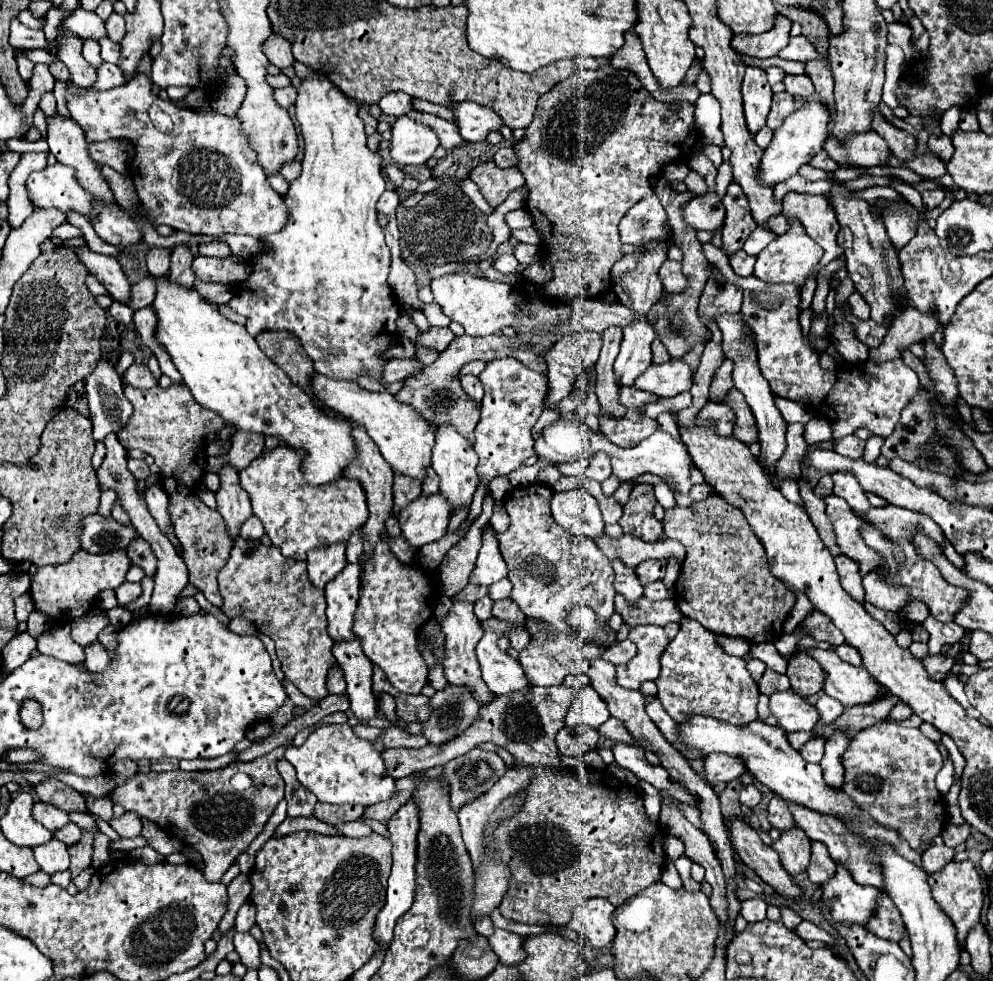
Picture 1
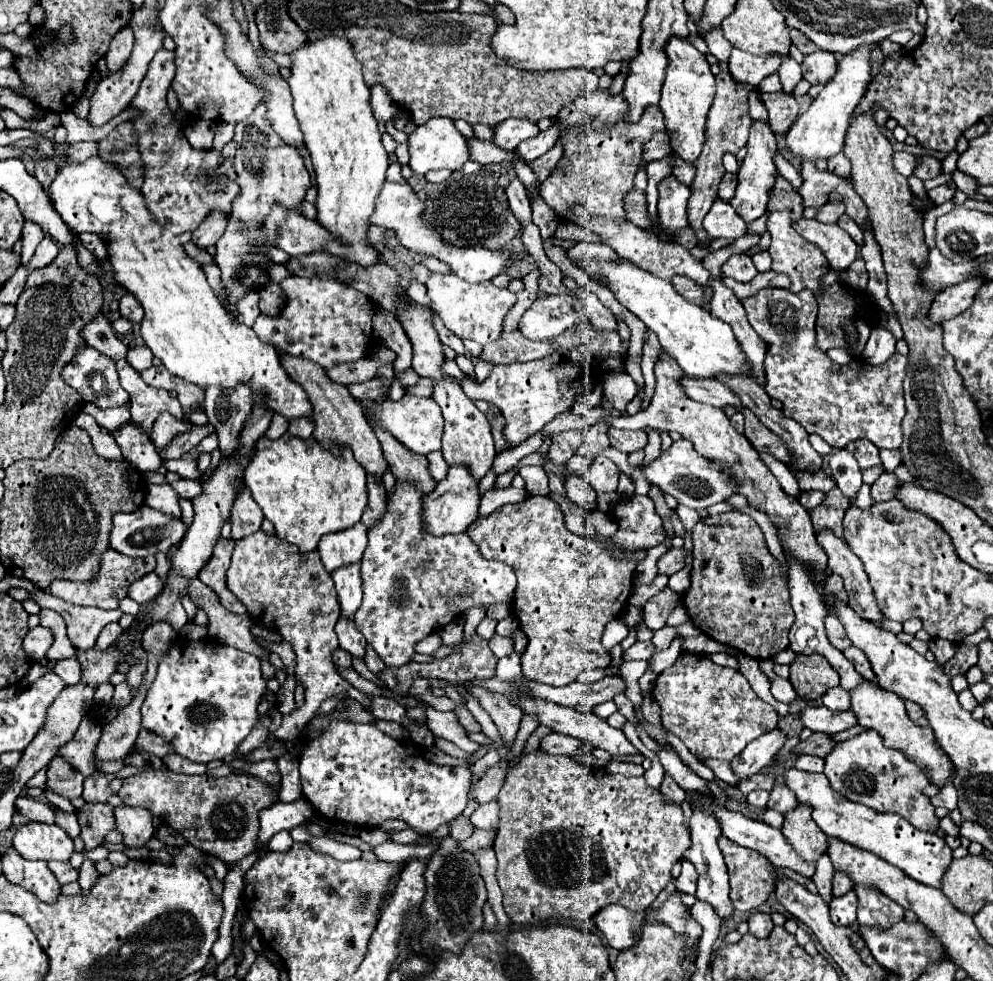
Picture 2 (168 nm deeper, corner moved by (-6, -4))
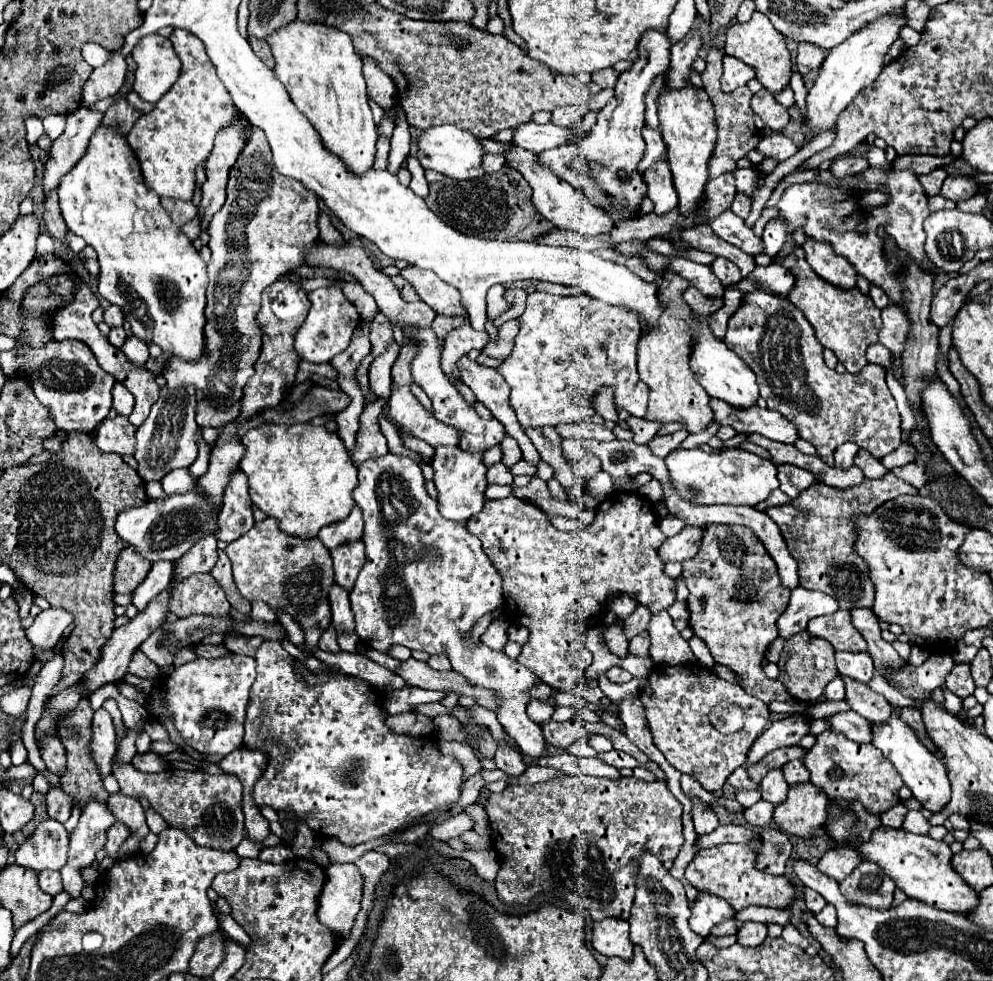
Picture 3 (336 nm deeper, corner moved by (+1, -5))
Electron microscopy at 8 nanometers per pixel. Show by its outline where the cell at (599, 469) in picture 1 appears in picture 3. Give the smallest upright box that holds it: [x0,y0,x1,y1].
[587,470,613,500]

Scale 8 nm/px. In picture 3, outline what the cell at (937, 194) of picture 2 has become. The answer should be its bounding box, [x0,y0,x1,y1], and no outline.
[941,176,977,202]

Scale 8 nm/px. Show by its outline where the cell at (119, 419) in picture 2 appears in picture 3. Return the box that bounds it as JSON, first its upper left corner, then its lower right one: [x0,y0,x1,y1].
[111,382,133,416]

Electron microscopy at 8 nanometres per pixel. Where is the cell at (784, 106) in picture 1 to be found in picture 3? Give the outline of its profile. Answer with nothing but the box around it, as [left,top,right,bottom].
[751,90,789,132]

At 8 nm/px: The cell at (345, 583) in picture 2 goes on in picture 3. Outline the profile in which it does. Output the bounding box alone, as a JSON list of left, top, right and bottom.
[331,540,365,590]

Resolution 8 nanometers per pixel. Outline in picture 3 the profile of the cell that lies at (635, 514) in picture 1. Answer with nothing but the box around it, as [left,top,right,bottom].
[467,492,675,690]

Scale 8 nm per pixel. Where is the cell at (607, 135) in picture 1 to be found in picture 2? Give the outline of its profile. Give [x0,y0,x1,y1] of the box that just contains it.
[540,89,666,223]

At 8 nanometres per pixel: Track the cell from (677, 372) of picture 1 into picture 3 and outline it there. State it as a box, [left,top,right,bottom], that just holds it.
[711,398,799,444]

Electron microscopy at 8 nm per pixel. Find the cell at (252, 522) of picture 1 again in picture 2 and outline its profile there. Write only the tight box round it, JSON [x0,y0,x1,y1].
[230,489,264,541]

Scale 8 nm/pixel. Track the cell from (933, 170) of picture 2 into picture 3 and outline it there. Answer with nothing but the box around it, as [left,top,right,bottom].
[919,168,947,196]

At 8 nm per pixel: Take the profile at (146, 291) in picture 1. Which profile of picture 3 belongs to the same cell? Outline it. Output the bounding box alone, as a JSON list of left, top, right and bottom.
[105,306,123,326]

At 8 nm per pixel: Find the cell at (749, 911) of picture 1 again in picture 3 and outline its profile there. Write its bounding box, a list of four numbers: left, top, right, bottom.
[737,922,767,946]

